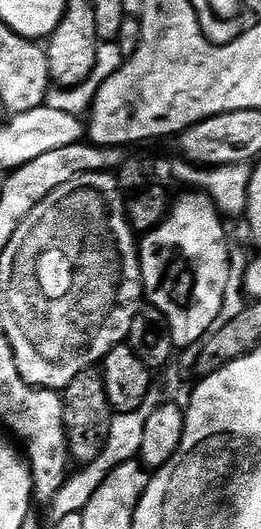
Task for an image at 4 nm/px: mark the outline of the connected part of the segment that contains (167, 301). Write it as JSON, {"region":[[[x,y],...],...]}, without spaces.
{"region":[[[194,193],[198,194],[186,194],[179,202],[177,199],[165,220],[140,242],[145,297],[149,305],[164,312],[172,328],[172,340],[178,348],[197,347],[215,329],[216,323],[223,317],[222,305],[226,302],[226,289],[230,286],[230,250],[226,247],[226,226],[209,202],[211,199],[205,193]]]}

